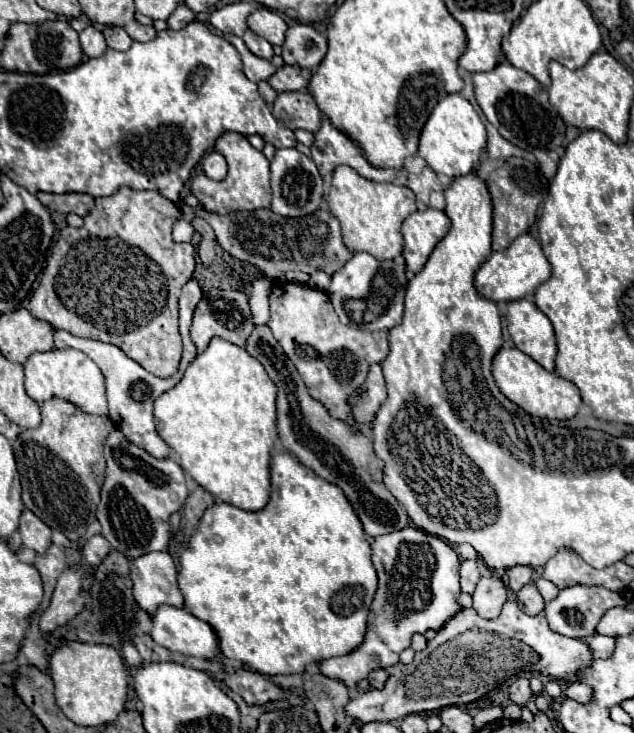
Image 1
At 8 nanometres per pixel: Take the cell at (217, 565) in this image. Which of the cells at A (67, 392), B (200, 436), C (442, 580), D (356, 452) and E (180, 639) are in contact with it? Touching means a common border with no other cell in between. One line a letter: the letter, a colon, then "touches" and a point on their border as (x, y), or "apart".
A: apart
B: touches (269, 494)
C: touches (368, 611)
D: touches (334, 484)
E: touches (208, 624)

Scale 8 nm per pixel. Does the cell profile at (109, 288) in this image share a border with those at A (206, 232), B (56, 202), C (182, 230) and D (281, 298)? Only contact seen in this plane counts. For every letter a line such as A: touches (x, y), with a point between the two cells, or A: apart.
A: touches (196, 251)
B: touches (92, 209)
C: touches (173, 236)
D: apart

